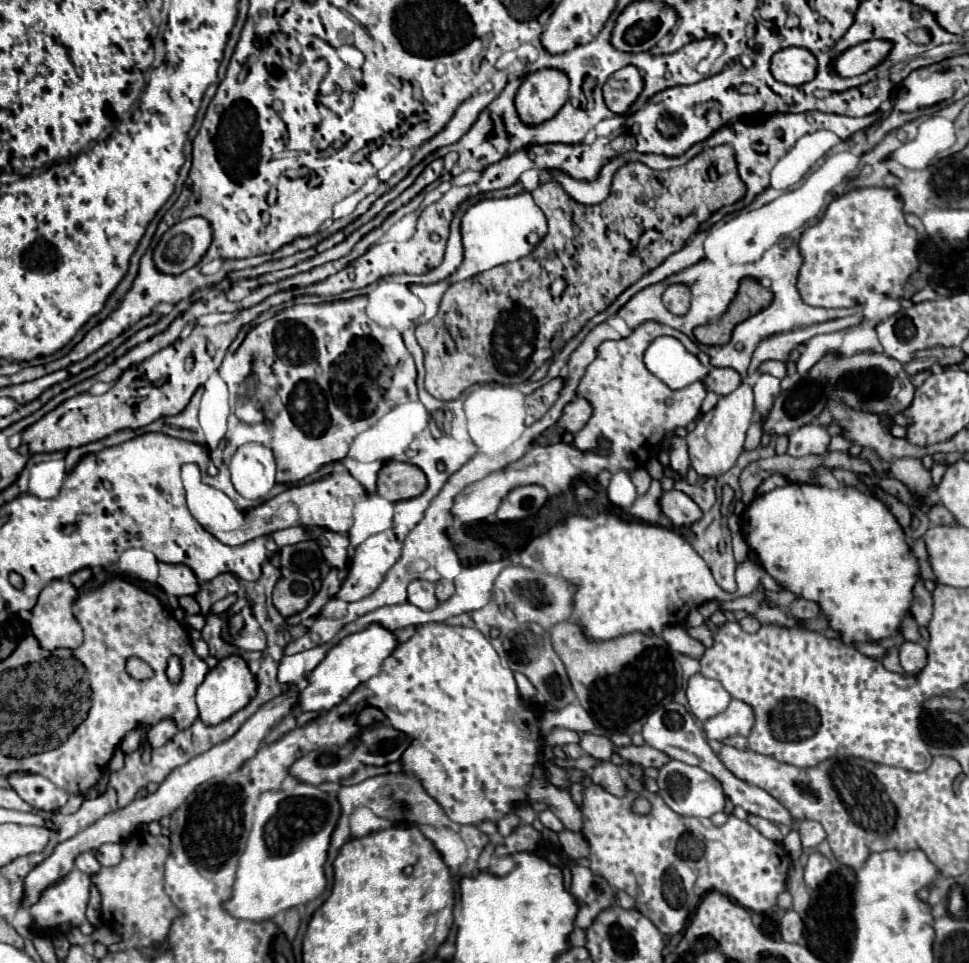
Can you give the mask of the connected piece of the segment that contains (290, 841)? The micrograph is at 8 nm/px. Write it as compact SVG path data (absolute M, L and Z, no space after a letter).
M309 783L263 793L255 807L247 849L239 859L233 897L225 903L225 909L239 919L263 921L319 897L327 887L323 865L339 815L337 795Z

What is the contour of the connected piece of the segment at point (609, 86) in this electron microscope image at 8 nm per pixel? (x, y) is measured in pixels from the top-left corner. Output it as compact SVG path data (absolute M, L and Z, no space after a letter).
M633 65L623 67L623 69L615 71L603 85L605 105L613 113L623 115L629 109L629 105L639 97L641 89L643 89L643 79L641 79L639 71Z

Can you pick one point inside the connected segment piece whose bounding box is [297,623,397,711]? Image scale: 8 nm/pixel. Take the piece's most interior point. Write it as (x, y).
(356, 658)

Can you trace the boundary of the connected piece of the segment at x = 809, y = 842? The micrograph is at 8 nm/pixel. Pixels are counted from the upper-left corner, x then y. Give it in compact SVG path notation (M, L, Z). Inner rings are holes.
M801 821L799 835L805 849L815 849L825 839L825 829L817 821Z

